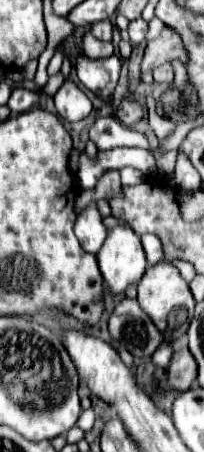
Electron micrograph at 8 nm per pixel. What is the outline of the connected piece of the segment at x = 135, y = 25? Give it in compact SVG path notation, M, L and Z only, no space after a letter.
M136 19L136 21L132 21L130 25L128 25L128 37L130 37L130 43L132 45L138 45L138 43L142 43L144 41L144 35L146 35L146 21L142 21L142 19Z

